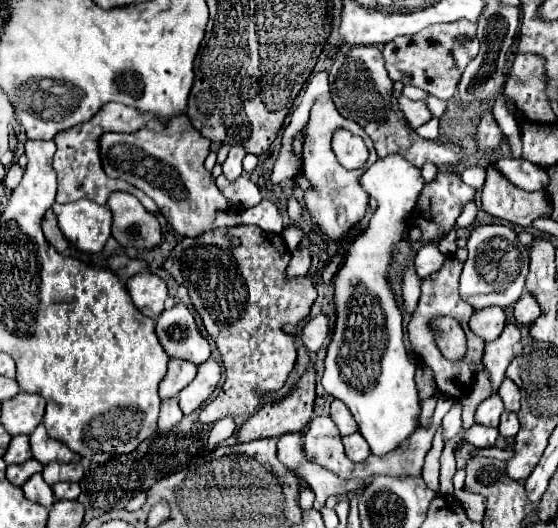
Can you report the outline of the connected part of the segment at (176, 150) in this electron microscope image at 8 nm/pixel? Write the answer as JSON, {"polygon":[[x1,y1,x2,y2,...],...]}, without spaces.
{"polygon":[[185,114,173,116,173,120,157,120,151,116,135,134,113,134,101,136,101,160,109,178,121,178,147,196,159,206,159,212,169,222,169,226,187,238,197,238,205,232,211,232,221,226,239,226,239,224,257,224,267,232,279,234,283,230,283,218,277,204,269,198,263,198,253,208,235,210,231,200,227,200,219,188,211,172,205,168,205,158,209,154,211,140,205,138,197,128,191,126]]}

